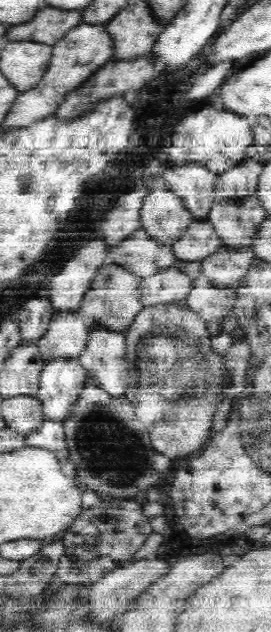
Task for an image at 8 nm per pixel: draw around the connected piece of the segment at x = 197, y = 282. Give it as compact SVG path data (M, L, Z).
M202 271L194 280L192 291L183 303L196 310L206 322L220 323L234 310L236 297L236 287L217 286Z

